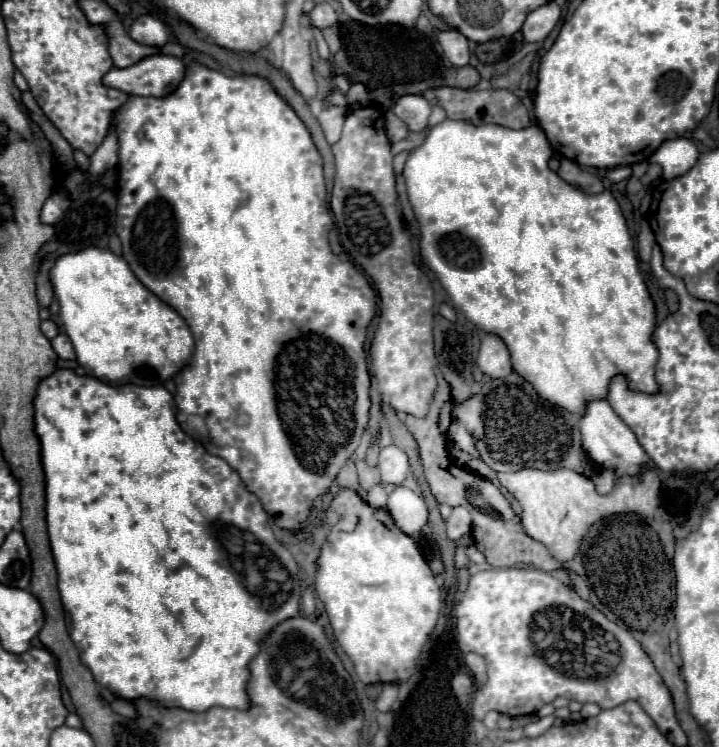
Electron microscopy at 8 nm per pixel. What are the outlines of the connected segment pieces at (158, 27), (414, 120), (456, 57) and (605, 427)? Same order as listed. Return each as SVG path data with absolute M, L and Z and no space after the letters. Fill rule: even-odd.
M141 15L129 25L129 37L141 45L161 47L167 43L167 27L161 19L153 15Z
M407 95L395 103L393 111L409 125L411 131L421 131L427 125L431 103L423 95Z
M435 31L435 35L445 51L445 57L455 67L465 67L469 63L469 59L471 59L469 41L459 31Z
M593 399L593 401L585 403L585 413L583 413L583 417L579 417L579 429L583 435L583 449L587 453L591 451L591 459L599 467L603 467L603 469L613 467L617 477L621 477L625 473L637 475L641 465L649 463L649 457L643 451L643 447L639 445L639 441L635 439L635 433L619 419L619 415L615 415L615 411L607 403L607 399Z

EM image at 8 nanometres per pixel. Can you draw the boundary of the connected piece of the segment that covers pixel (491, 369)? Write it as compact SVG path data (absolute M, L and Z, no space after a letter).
M487 333L481 339L481 347L479 347L479 355L477 355L477 367L485 375L489 375L491 379L503 379L513 371L511 359L509 359L509 349L501 337Z

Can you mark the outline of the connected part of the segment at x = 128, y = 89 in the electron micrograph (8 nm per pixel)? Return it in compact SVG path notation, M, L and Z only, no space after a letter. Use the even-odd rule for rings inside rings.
M149 55L125 69L113 67L103 77L103 83L129 95L165 97L177 89L183 75L185 65L181 59L169 55Z

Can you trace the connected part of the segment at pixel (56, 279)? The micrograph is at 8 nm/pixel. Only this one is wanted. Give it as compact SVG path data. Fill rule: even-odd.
M87 247L75 253L61 255L51 267L49 277L59 301L59 317L63 329L75 347L79 365L89 375L103 381L123 381L131 377L129 383L135 385L163 385L163 381L181 371L181 367L189 361L193 335L185 319L159 297L155 297L147 287L143 287L143 283L135 279L135 273L127 267L127 261L123 257L111 253L109 249Z

